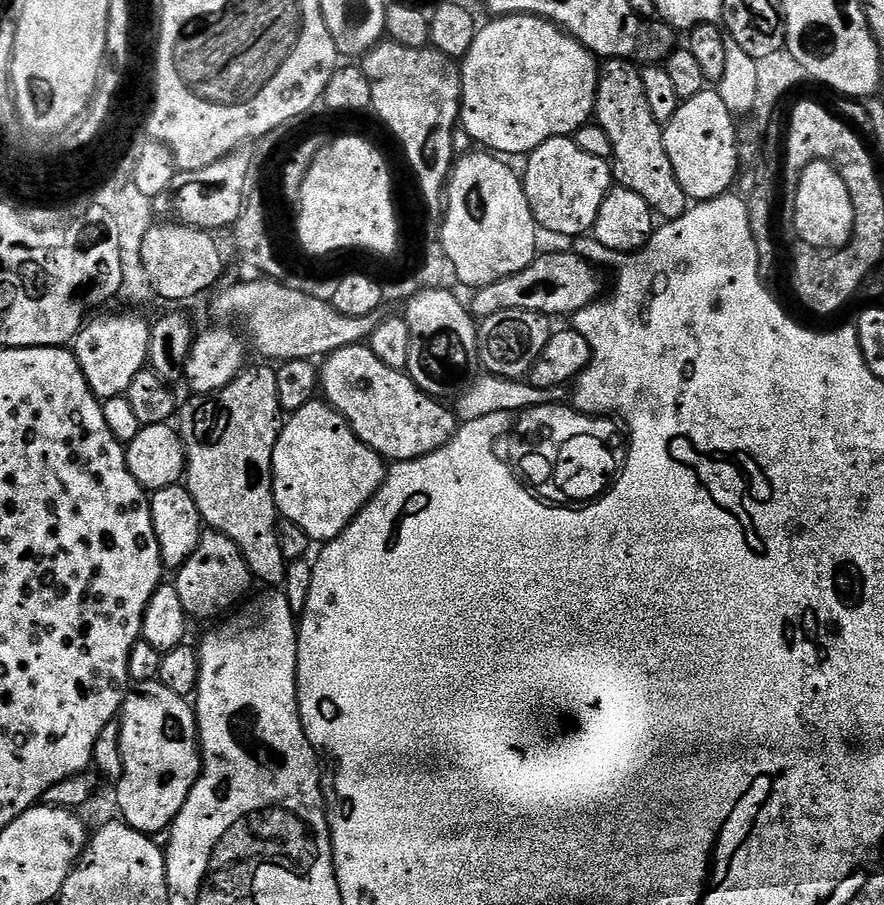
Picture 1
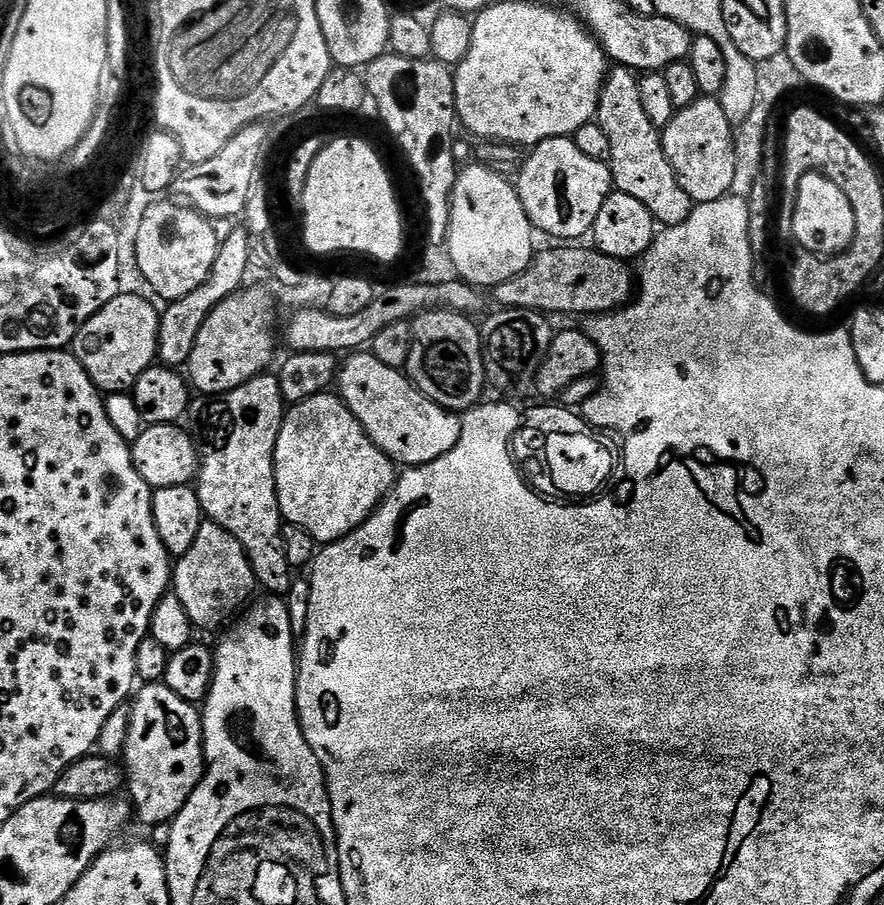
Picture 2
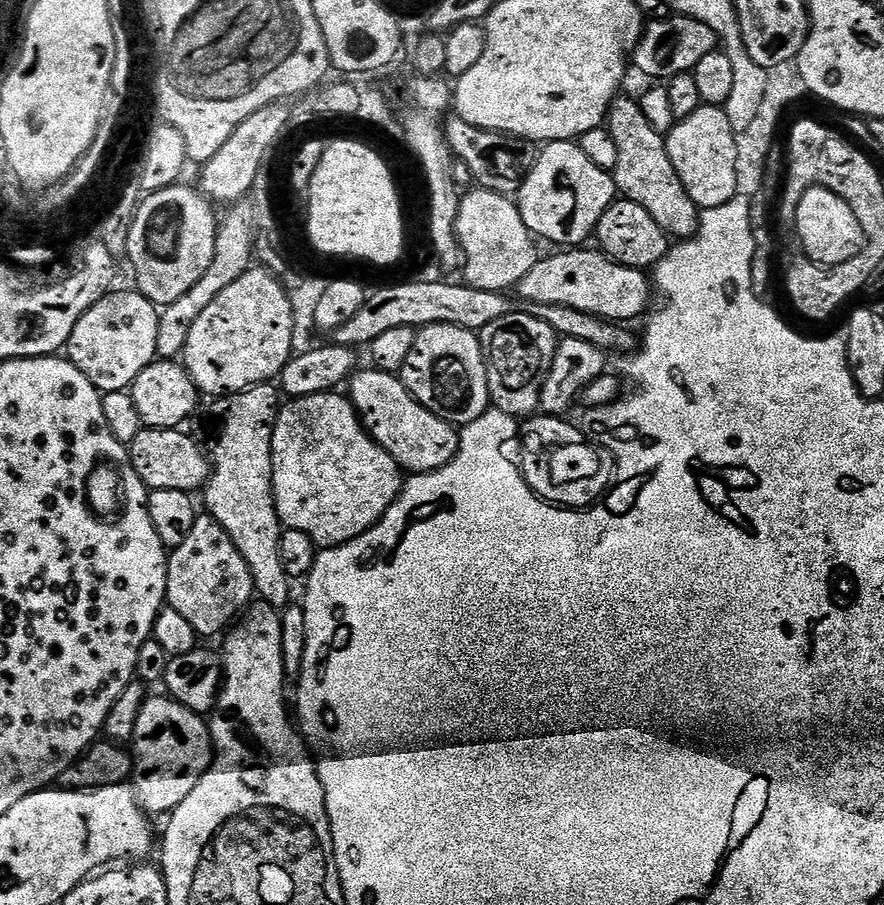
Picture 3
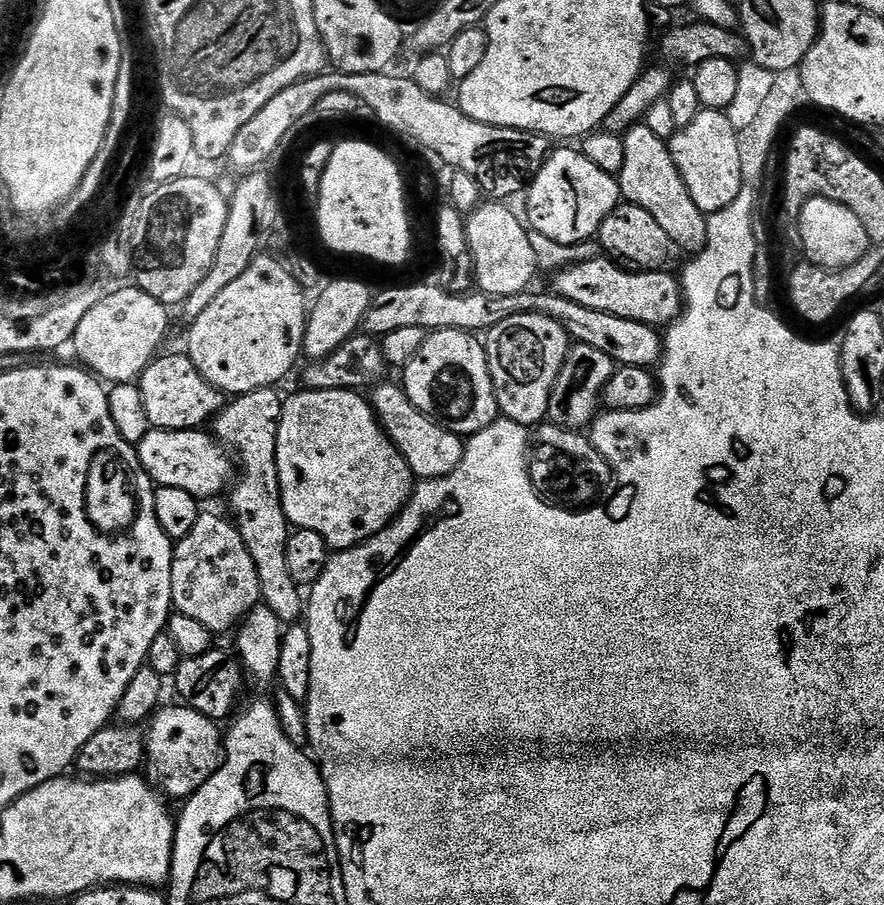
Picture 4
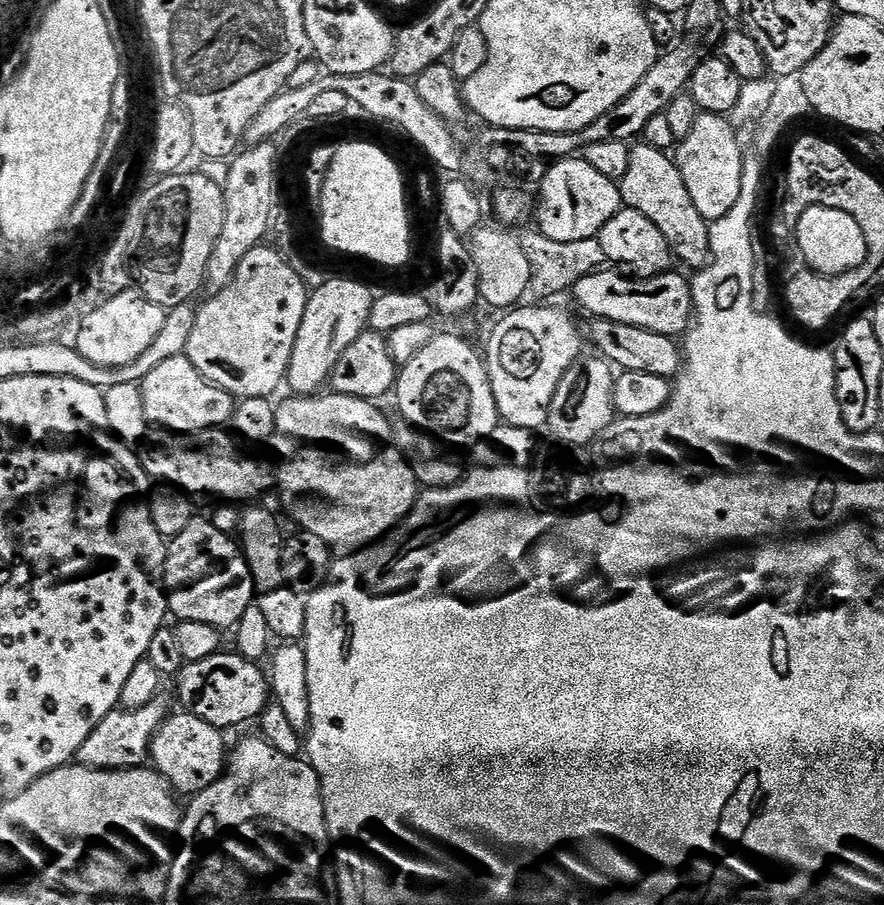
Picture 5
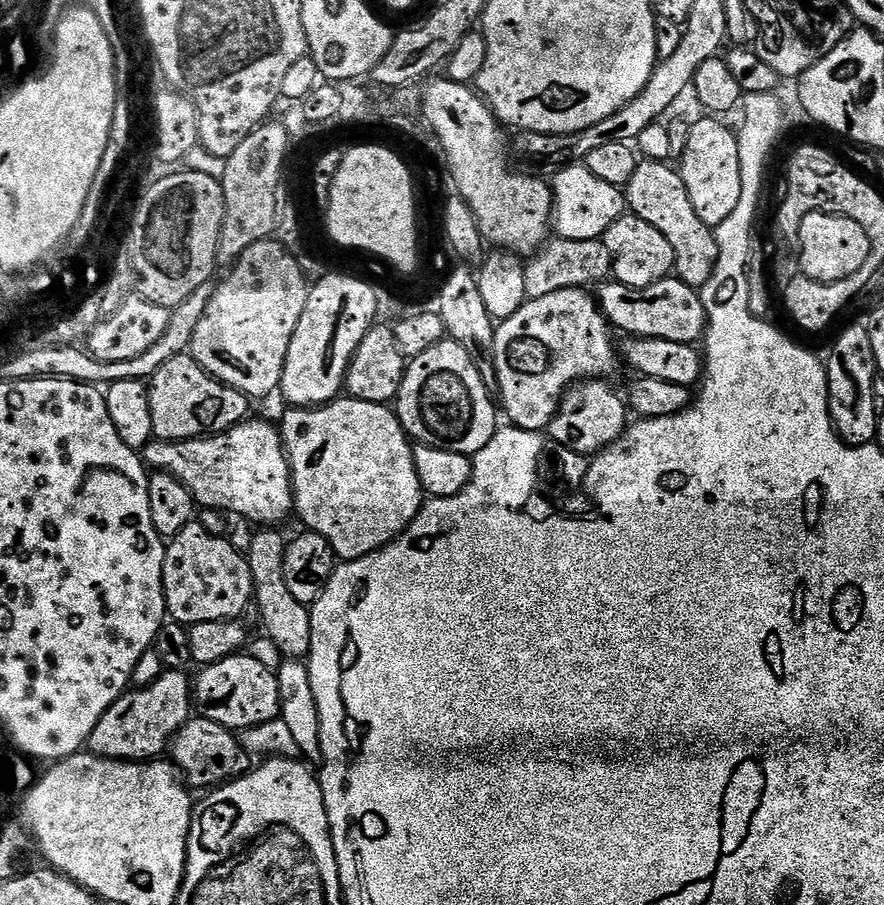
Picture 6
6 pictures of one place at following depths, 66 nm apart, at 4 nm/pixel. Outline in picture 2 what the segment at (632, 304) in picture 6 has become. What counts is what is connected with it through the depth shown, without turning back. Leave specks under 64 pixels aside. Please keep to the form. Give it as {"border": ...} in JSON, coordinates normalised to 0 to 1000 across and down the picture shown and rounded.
{"border":[[[628,272],[607,277],[602,293],[590,303],[568,312],[559,319],[567,341],[597,340],[602,345],[696,345],[709,337],[717,327],[717,301],[705,287],[696,287],[674,277],[673,273]]]}

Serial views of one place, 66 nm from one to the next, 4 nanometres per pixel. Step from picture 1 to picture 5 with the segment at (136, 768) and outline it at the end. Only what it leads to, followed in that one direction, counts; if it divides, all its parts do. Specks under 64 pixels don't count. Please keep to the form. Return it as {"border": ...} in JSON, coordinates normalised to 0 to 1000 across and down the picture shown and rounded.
{"border":[[[205,786],[202,790],[191,790],[172,814],[170,840],[200,876],[221,877],[236,871],[256,852],[255,810],[214,787]]]}

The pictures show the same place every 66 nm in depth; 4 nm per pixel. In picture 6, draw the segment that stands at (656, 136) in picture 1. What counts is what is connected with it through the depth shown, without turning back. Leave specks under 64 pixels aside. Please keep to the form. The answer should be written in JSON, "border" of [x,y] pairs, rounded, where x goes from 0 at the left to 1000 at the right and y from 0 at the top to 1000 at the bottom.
{"border":[[[725,176],[717,188],[717,197],[713,197],[708,206],[708,225],[714,238],[726,241],[726,245],[735,245],[740,254],[749,254],[753,267],[762,275],[767,308],[785,319],[795,319],[813,292],[812,267],[808,253],[794,245],[785,233],[781,214],[776,214],[776,201],[771,201],[768,189],[749,177]]]}

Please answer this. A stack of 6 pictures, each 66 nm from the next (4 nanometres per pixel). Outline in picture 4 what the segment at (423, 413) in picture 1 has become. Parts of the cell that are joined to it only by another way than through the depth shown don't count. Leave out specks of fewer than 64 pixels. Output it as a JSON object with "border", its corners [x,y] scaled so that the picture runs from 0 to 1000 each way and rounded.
{"border":[[[426,423],[420,430],[421,453],[425,456],[436,480],[443,485],[455,506],[459,506],[459,515],[464,515],[467,527],[472,531],[494,530],[515,522],[523,510],[526,487],[518,480],[505,475],[495,466],[477,457],[477,453],[469,451],[451,423],[434,423]]]}

